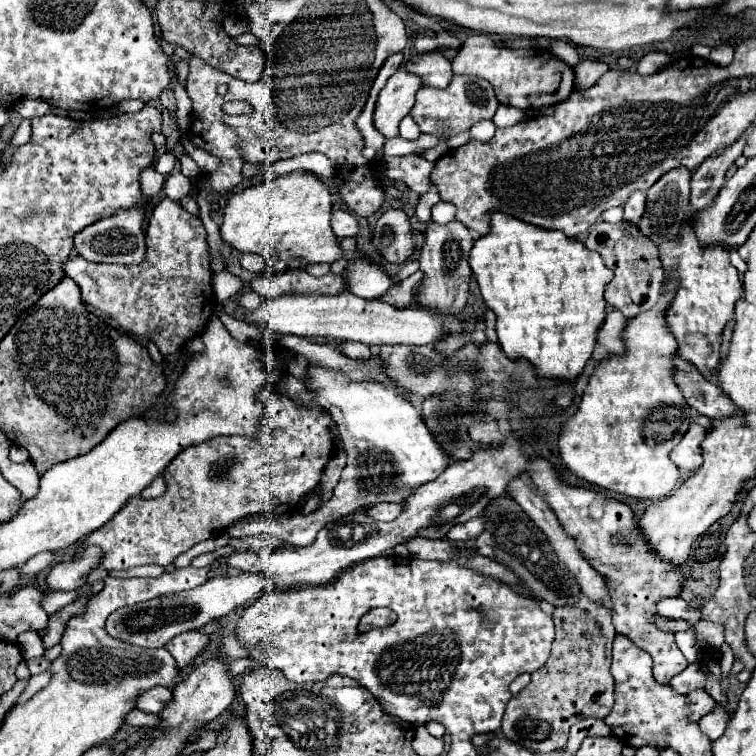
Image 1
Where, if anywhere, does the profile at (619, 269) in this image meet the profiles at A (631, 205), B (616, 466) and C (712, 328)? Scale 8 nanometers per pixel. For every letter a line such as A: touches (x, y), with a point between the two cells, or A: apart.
A: touches (629, 221)
B: touches (651, 307)
C: touches (661, 265)

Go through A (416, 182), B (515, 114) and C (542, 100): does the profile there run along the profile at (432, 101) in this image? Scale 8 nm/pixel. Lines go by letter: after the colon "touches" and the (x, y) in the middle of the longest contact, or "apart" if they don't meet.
A: touches (428, 160)
B: touches (495, 111)
C: touches (485, 80)

